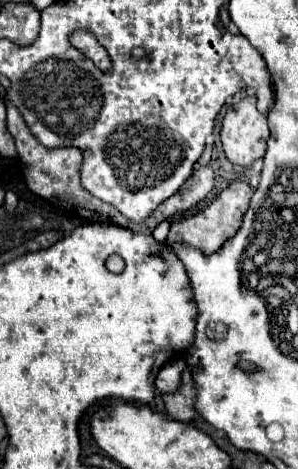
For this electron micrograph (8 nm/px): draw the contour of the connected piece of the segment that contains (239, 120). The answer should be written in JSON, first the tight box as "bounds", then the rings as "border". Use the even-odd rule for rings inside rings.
{"bounds":[221,95,269,167],"border":[[[253,95],[229,107],[221,123],[221,143],[227,159],[235,165],[249,167],[257,157],[265,155],[269,125],[267,117],[255,109]]]}

